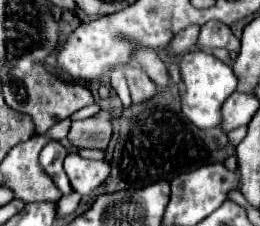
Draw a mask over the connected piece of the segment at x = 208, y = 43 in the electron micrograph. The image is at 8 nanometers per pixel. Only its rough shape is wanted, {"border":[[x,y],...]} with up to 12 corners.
{"border":[[202,25],[196,45],[202,51],[240,49],[228,25]]}

